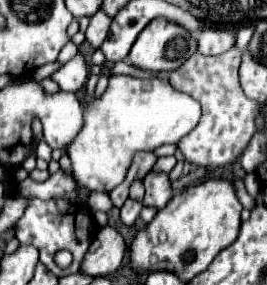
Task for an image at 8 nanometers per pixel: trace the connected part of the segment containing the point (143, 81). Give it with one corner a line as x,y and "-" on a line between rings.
110,76
102,98
94,98
84,110
84,128
68,146
74,180
90,192
110,192
126,178
126,170
136,152
156,150
162,144
176,144
198,120
198,102
174,90
166,80
156,76

